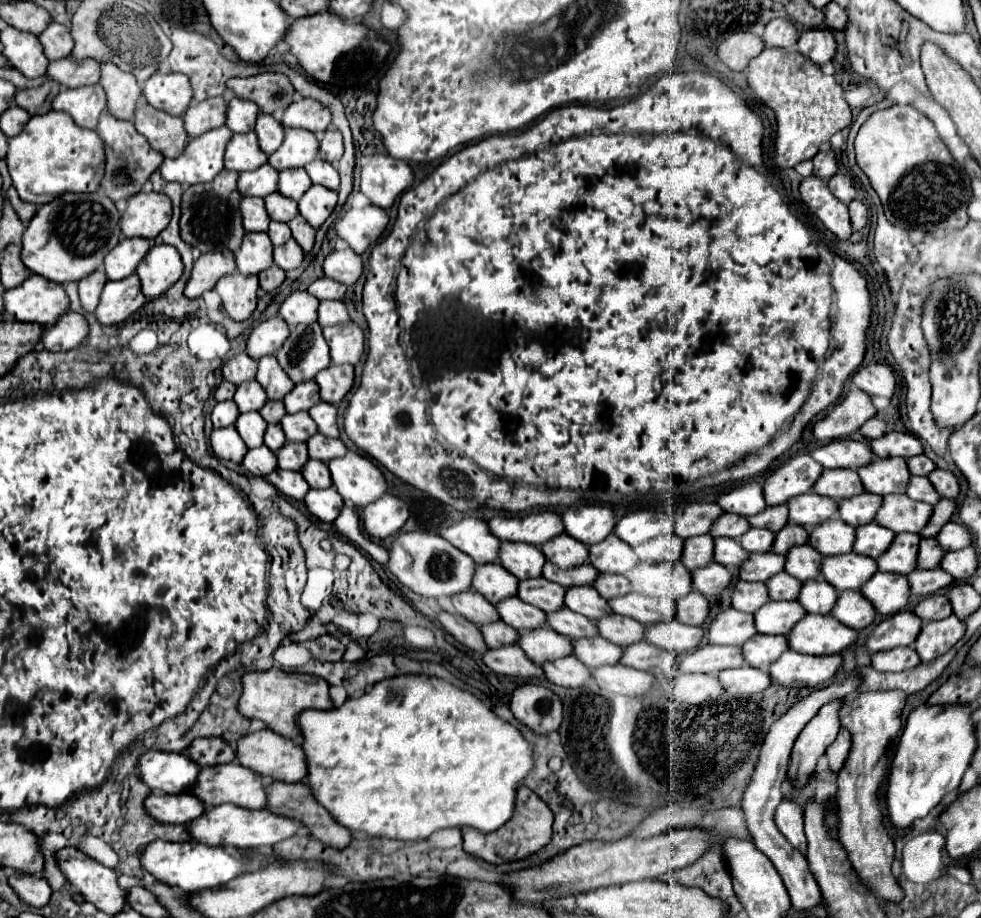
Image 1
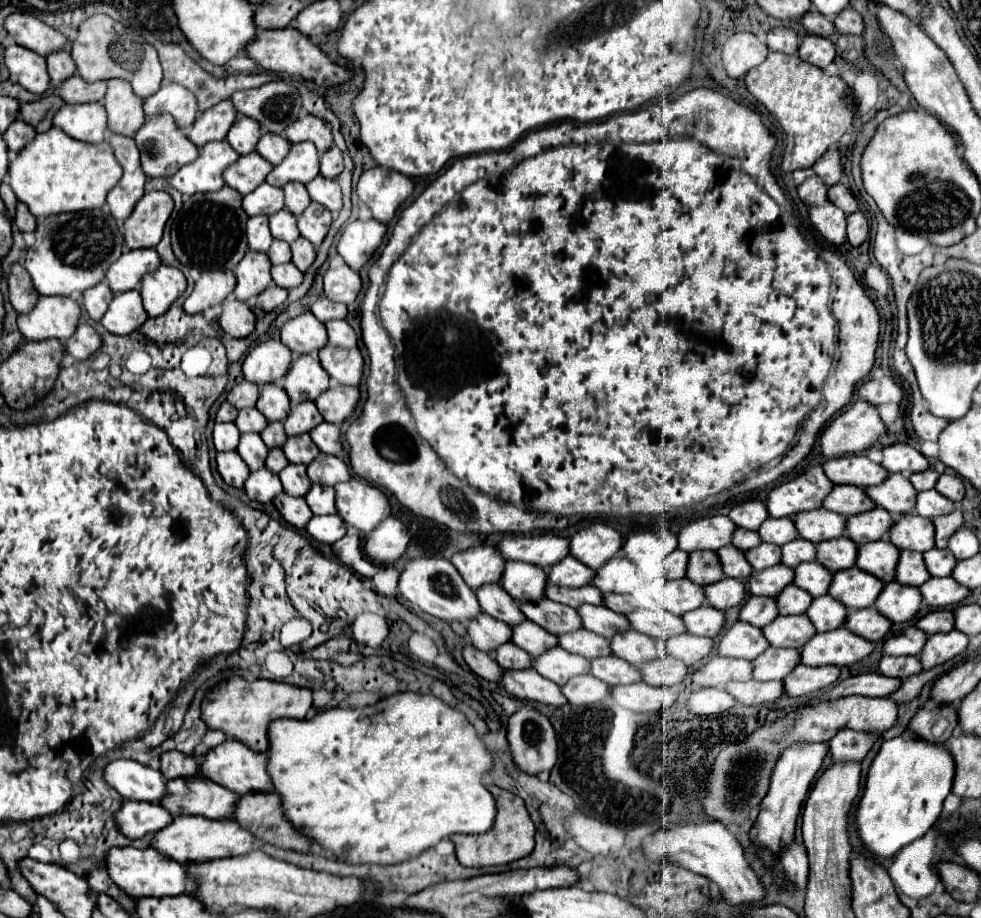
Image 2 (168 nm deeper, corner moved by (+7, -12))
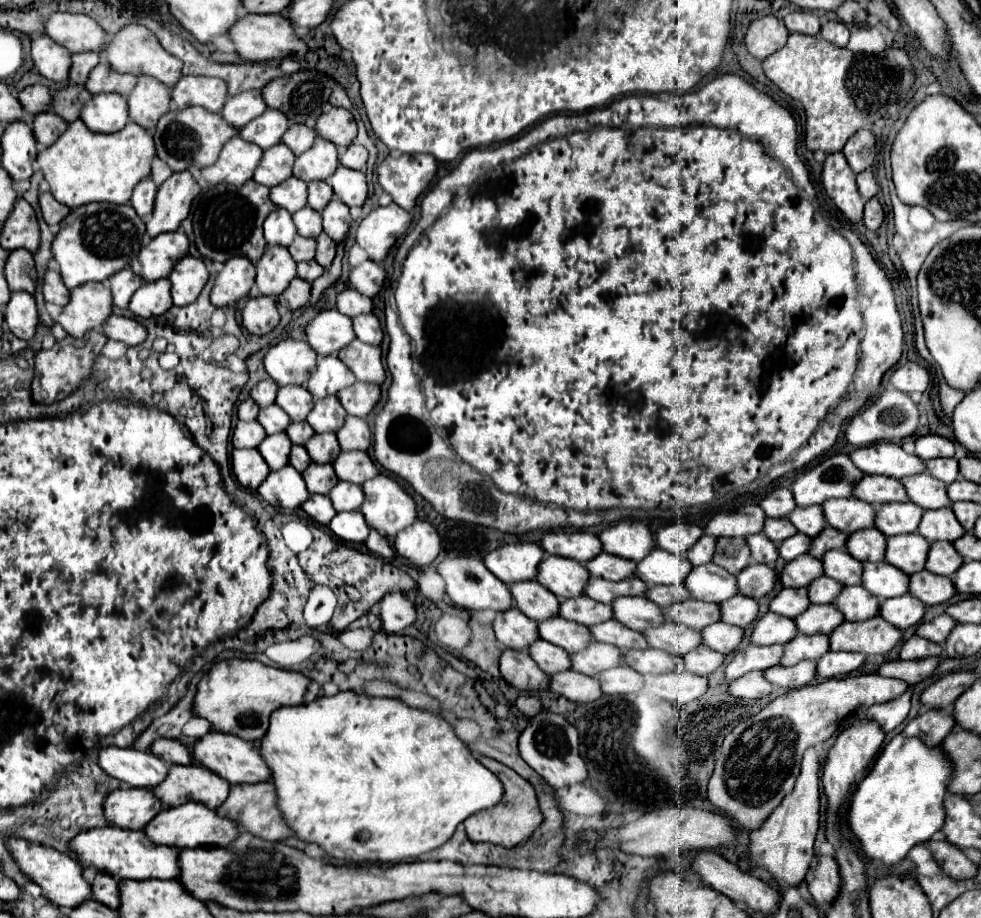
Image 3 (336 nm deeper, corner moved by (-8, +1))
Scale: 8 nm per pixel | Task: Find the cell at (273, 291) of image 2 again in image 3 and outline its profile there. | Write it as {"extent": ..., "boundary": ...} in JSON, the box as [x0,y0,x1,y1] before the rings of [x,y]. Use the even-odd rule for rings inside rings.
{"extent":[278,278,310,310],"boundary":[[[294,278],[290,286],[280,294],[278,304],[282,304],[288,310],[296,310],[296,308],[304,308],[308,298],[310,298],[310,282],[302,278]]]}

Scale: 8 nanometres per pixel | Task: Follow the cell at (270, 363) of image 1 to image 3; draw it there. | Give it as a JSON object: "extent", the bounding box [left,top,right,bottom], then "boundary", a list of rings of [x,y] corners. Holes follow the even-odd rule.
{"extent":[276,386,314,420],"boundary":[[[282,386],[278,388],[276,404],[292,418],[292,420],[306,420],[308,412],[312,410],[314,398],[304,386]]]}

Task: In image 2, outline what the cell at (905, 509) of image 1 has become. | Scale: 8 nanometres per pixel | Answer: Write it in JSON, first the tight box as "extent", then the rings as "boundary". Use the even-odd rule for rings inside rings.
{"extent":[889,513,933,551],"boundary":[[[907,513],[897,517],[895,525],[889,531],[889,539],[897,549],[911,549],[911,551],[929,551],[933,549],[933,521],[917,515],[917,513]]]}

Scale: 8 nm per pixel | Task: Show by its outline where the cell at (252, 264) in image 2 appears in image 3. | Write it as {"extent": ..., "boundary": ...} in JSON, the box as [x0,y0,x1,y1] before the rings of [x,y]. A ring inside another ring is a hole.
{"extent":[256,244,296,296],"boundary":[[[270,244],[256,262],[256,284],[264,296],[280,296],[290,280],[296,278],[296,262],[288,248]]]}

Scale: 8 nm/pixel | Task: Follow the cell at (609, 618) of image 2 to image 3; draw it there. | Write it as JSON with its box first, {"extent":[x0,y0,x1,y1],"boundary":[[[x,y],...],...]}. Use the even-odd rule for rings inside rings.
{"extent":[612,596,664,632],"boundary":[[[620,596],[612,602],[612,610],[614,620],[638,632],[664,622],[662,608],[648,602],[644,596]]]}

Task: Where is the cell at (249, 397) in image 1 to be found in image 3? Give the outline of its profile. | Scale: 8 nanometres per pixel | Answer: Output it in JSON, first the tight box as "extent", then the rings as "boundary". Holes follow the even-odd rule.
{"extent":[258,404,290,434],"boundary":[[[276,404],[266,406],[266,408],[260,408],[260,412],[258,412],[258,422],[264,426],[266,434],[284,432],[284,428],[290,424],[286,412],[280,412],[280,408],[278,408]]]}

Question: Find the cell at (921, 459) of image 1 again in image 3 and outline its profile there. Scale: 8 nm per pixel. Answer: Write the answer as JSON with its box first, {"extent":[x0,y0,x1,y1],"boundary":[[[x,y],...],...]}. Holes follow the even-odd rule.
{"extent":[926,458,958,484],"boundary":[[[934,458],[934,460],[928,460],[926,462],[928,466],[928,472],[942,480],[944,484],[950,484],[958,478],[958,460],[956,458]]]}

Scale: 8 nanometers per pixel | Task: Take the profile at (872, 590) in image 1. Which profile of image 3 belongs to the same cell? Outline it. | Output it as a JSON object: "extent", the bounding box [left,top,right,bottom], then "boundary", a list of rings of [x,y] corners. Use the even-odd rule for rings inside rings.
{"extent":[908,570,956,606],"boundary":[[[920,570],[916,574],[910,574],[908,594],[924,602],[926,606],[934,606],[948,602],[956,594],[956,590],[952,588],[952,578],[928,570]]]}

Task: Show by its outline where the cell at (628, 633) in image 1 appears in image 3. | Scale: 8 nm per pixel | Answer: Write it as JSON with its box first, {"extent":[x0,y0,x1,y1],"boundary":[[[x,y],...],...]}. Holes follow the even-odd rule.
{"extent":[642,622,702,656],"boundary":[[[662,622],[660,626],[648,628],[642,634],[652,648],[660,648],[678,656],[684,656],[684,652],[690,652],[702,642],[696,630],[676,622]]]}

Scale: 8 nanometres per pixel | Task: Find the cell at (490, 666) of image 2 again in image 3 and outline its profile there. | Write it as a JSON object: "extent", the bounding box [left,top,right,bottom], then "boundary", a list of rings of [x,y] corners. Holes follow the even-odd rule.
{"extent":[500,648,548,692],"boundary":[[[504,648],[500,656],[500,672],[516,690],[538,692],[548,684],[548,674],[544,674],[524,650]]]}

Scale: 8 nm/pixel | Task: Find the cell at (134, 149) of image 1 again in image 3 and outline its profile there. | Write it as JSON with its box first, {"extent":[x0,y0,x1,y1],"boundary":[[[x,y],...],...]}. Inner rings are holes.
{"extent":[130,176,156,216],"boundary":[[[146,176],[144,180],[140,180],[134,188],[134,194],[130,198],[132,208],[138,212],[138,216],[146,216],[152,212],[154,208],[154,196],[156,196],[156,184],[152,180],[152,176]]]}

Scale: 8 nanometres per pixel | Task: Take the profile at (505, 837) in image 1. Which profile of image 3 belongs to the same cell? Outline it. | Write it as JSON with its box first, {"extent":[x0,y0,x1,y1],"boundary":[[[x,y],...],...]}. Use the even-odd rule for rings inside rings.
{"extent":[464,756,544,848],"boundary":[[[480,756],[480,762],[488,770],[492,770],[500,778],[500,782],[504,784],[504,798],[500,800],[500,804],[496,804],[496,808],[490,808],[488,812],[478,812],[476,816],[470,816],[468,820],[464,820],[466,834],[472,842],[488,842],[488,844],[504,846],[504,848],[516,848],[518,844],[524,844],[544,820],[544,816],[538,808],[536,792],[528,784],[528,780],[524,780],[516,772],[508,770],[504,764],[500,764],[492,758],[486,758],[486,756]]]}

